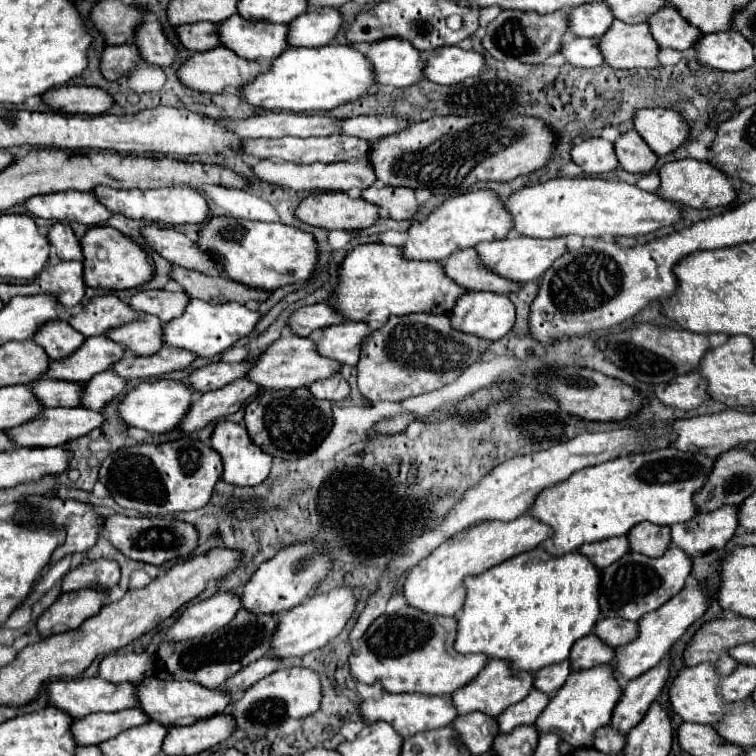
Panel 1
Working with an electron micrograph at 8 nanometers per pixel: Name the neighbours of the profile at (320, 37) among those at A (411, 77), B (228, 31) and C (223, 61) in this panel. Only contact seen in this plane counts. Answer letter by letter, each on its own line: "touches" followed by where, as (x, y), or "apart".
A: apart
B: touches (289, 34)
C: apart

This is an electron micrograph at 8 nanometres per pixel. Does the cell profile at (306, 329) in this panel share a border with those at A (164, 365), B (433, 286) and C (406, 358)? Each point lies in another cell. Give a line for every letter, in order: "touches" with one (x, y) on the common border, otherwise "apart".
A: apart
B: touches (338, 313)
C: apart

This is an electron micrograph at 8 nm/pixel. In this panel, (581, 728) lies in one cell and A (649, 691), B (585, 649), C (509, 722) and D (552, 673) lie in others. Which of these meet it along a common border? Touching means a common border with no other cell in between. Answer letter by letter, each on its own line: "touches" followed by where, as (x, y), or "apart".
A: touches (615, 704)
B: touches (593, 666)
C: touches (543, 710)
D: touches (563, 684)

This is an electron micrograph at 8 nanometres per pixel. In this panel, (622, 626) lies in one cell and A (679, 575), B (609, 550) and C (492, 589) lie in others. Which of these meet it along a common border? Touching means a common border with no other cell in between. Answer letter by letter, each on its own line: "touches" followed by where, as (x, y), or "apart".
A: touches (620, 617)
B: apart
C: touches (595, 625)

